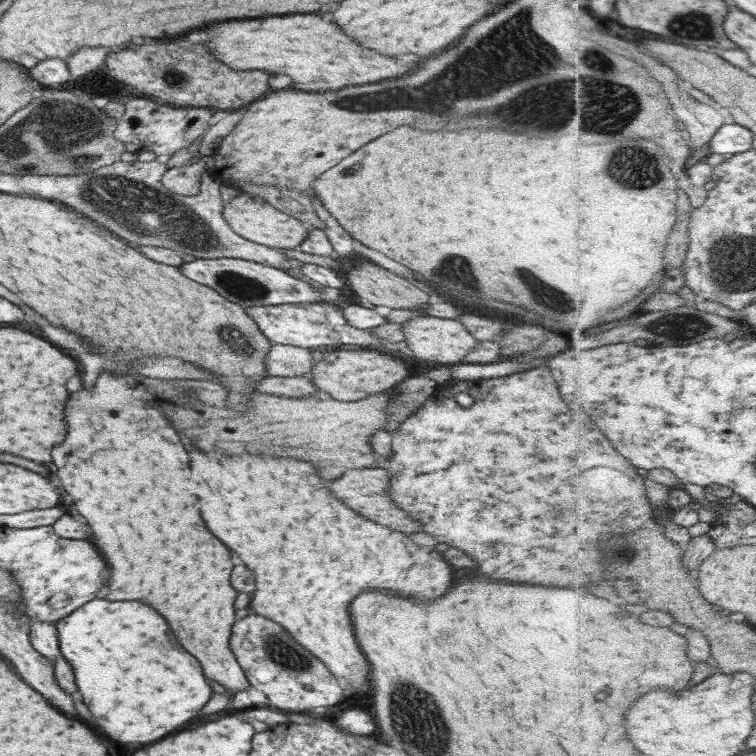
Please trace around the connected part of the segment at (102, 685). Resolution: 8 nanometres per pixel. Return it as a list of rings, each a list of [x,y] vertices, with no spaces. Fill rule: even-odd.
[[[92,600],[55,625],[62,656],[74,670],[78,690],[84,696],[84,704],[88,706],[92,718],[96,718],[96,726],[112,740],[124,744],[148,744],[160,740],[192,720],[212,696],[212,688],[202,674],[200,662],[176,642],[166,620],[142,602]]]

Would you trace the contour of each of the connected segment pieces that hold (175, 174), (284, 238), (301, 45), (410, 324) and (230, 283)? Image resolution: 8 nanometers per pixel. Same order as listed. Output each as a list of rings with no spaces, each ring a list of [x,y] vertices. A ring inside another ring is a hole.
[[[205,162],[168,169],[163,174],[163,185],[178,196],[194,196],[199,193],[201,176],[207,169]]]
[[[242,193],[235,196],[229,203],[223,205],[222,212],[225,221],[236,234],[250,242],[272,249],[297,249],[310,230],[310,226],[303,219],[280,212],[270,203],[264,202],[264,199],[256,200],[254,196],[250,198],[250,194]]]
[[[314,14],[222,22],[206,26],[204,32],[208,32],[206,46],[226,66],[286,74],[294,78],[294,88],[298,90],[340,90],[344,86],[396,78],[412,70],[410,64],[398,64],[394,58],[358,46],[336,24]]]
[[[419,313],[419,316],[412,317],[401,325],[407,344],[407,354],[429,363],[436,362],[440,365],[462,363],[463,358],[478,344],[477,338],[474,338],[456,319],[438,318]]]
[[[240,258],[195,259],[180,266],[182,274],[214,288],[219,295],[230,302],[236,302],[244,309],[252,306],[276,306],[279,304],[323,302],[321,292],[309,282],[296,278],[283,269]]]

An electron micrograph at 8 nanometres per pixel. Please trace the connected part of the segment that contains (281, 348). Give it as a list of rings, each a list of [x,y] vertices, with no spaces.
[[[272,344],[265,358],[270,377],[309,376],[315,363],[313,350],[285,344]]]

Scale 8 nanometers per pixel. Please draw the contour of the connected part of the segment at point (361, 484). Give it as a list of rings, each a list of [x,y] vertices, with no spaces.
[[[382,468],[350,469],[346,474],[342,474],[342,478],[330,482],[330,492],[336,498],[342,498],[342,502],[346,502],[346,506],[350,506],[358,515],[377,522],[380,526],[405,534],[420,532],[420,524],[412,520],[401,508],[394,506],[392,498],[388,498],[389,494],[386,490],[388,482],[390,482],[390,476]]]

